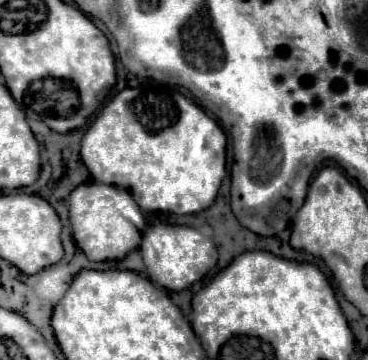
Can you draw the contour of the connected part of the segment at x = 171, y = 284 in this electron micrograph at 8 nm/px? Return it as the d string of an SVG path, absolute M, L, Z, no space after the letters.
M157 223L148 226L142 235L140 253L146 265L148 279L168 291L186 289L194 281L202 279L218 263L218 251L214 241L188 225Z

